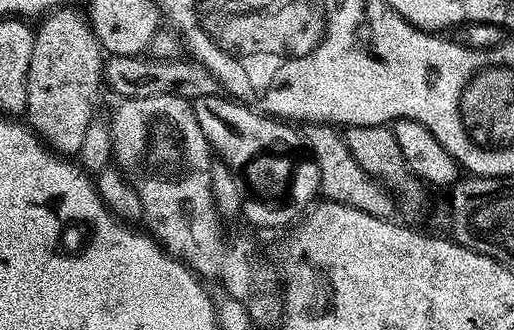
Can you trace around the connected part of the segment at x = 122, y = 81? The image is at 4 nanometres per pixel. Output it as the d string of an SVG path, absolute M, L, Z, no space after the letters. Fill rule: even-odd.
M114 54L106 57L103 82L118 95L118 99L146 98L147 96L167 96L177 94L180 98L206 98L212 94L221 94L223 87L217 77L203 64L194 62L188 57L175 59L155 59L148 56L119 56Z

